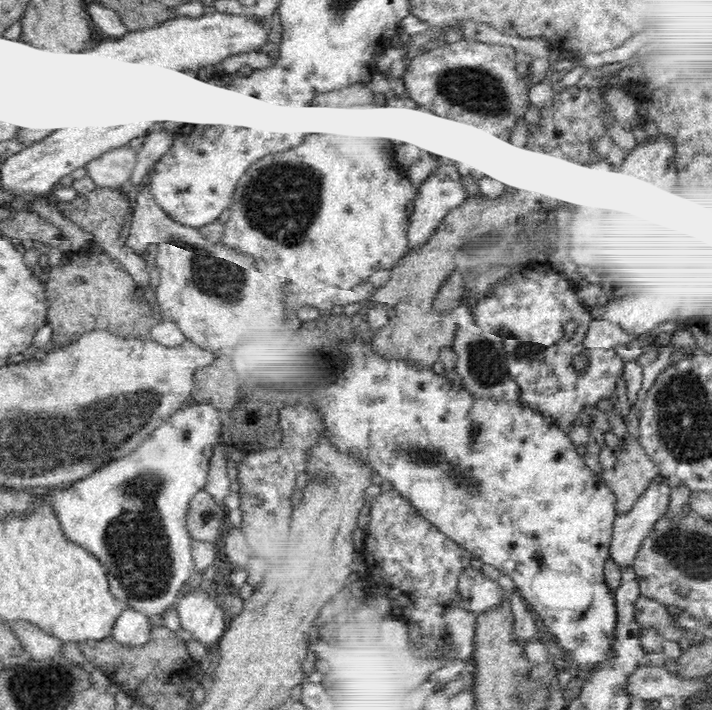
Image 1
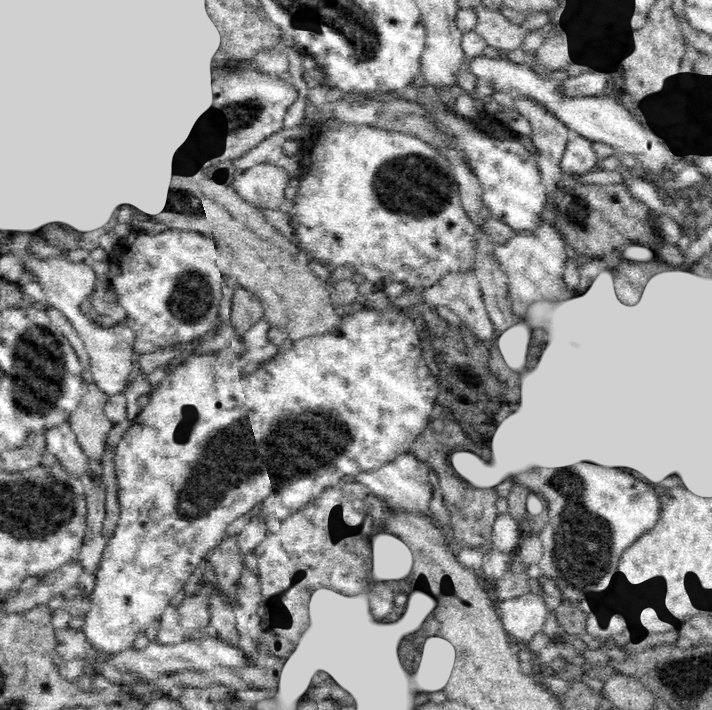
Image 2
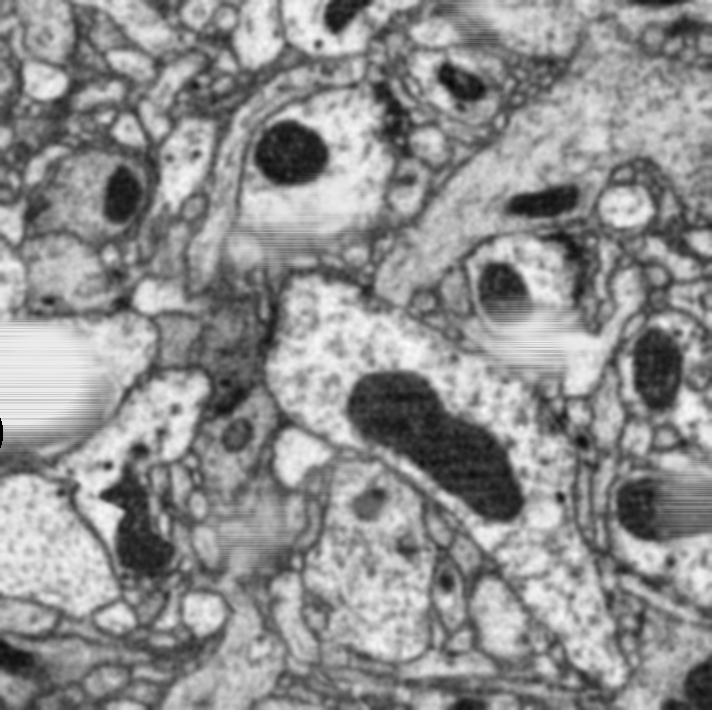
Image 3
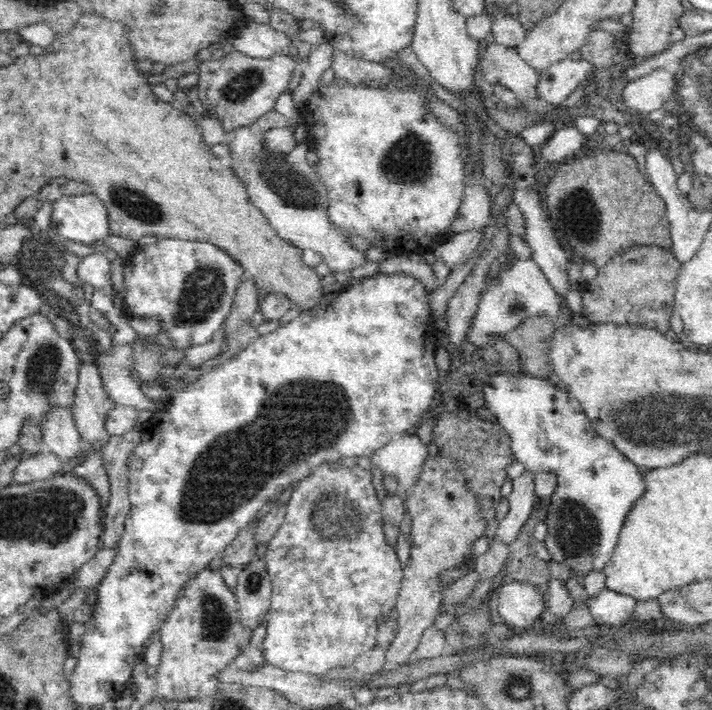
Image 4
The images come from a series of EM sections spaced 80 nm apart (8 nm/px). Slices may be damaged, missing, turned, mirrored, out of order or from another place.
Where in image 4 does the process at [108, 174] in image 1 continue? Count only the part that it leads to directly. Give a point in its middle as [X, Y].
[567, 141]

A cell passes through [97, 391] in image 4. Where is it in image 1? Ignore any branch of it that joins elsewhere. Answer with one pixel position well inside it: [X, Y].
[633, 469]

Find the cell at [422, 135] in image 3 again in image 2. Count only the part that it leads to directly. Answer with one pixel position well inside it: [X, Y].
[263, 184]

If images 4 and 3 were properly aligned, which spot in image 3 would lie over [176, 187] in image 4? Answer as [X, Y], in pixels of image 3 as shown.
[523, 177]

